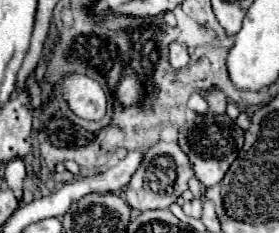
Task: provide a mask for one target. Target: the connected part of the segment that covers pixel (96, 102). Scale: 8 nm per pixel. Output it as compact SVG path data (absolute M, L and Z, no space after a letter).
M66 76L56 90L64 96L70 110L84 120L100 120L106 112L106 94L88 76Z

